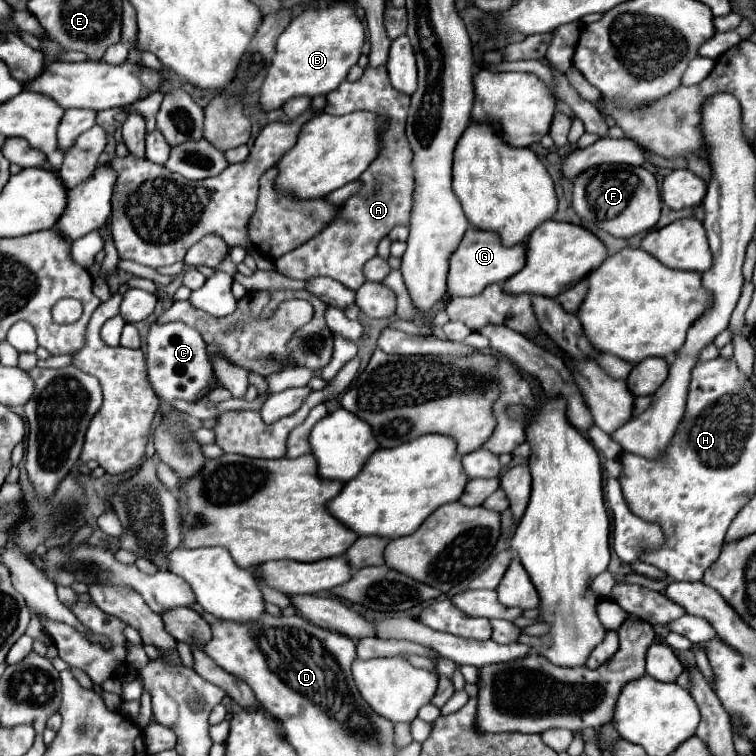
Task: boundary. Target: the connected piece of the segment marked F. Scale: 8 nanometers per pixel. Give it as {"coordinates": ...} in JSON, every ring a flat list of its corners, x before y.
{"coordinates":[[605,163,589,167,577,175,573,185,573,209,577,215,601,231,615,237,633,237,641,231,651,229,659,221,661,197,657,179,645,167]]}

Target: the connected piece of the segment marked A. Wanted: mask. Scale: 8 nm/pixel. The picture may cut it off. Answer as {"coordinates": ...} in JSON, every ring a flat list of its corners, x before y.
{"coordinates":[[367,69,363,77,355,83,345,81,337,91,327,95,325,113,329,115,347,115,355,111,369,111,377,115,385,115,385,129,381,131,383,147,375,161,363,173,361,189,353,193,333,219,321,233,303,243,301,247,285,253,275,261,277,271,291,279,311,279,311,277,331,277,343,283,349,289,359,289,365,283,363,265,377,255,377,243,395,227,409,225,411,207,413,207,413,151,407,143,405,135,405,119,409,111,409,95,393,89,385,69]]}

